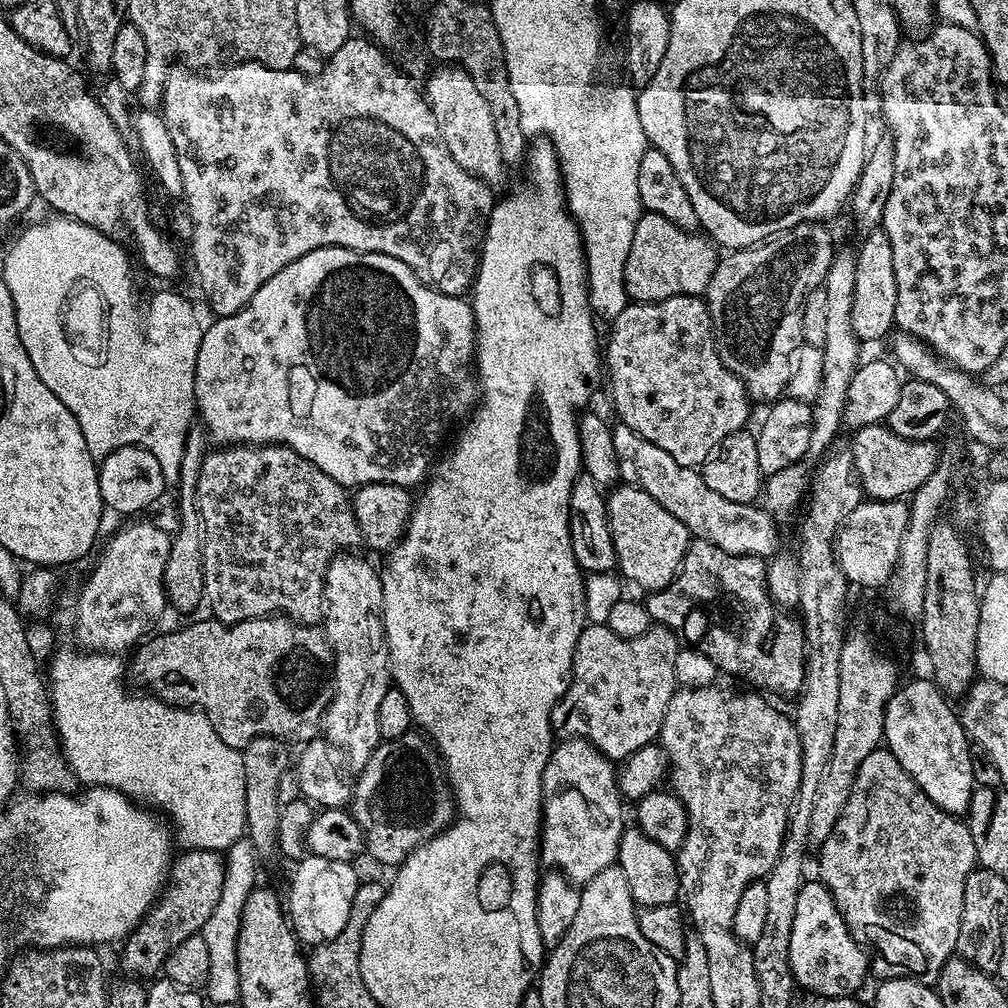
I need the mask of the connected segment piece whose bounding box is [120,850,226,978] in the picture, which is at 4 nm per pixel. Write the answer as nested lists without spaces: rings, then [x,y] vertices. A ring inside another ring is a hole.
[[[184,850],[173,859],[168,879],[156,903],[123,941],[120,968],[128,978],[155,977],[163,969],[174,946],[182,946],[182,942],[203,933],[206,918],[214,914],[214,906],[218,906],[218,898],[222,894],[225,863],[221,853],[210,850]]]

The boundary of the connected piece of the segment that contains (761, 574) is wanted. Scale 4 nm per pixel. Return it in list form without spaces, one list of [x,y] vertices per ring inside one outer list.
[[[693,539],[688,545],[684,561],[680,563],[680,570],[676,573],[676,579],[669,582],[668,587],[661,588],[660,591],[651,593],[646,600],[648,612],[652,615],[653,621],[657,625],[667,626],[673,632],[682,633],[682,640],[685,645],[695,646],[702,654],[713,660],[717,669],[721,673],[729,672],[732,676],[741,676],[744,680],[749,680],[752,684],[757,684],[760,688],[769,688],[772,692],[792,692],[799,693],[804,686],[804,665],[806,663],[806,639],[803,627],[799,623],[796,624],[786,617],[780,616],[776,620],[776,632],[768,632],[768,604],[770,605],[770,585],[768,582],[768,569],[765,561],[758,556],[735,556],[727,553],[726,550],[719,549],[718,546],[712,545],[708,541]]]

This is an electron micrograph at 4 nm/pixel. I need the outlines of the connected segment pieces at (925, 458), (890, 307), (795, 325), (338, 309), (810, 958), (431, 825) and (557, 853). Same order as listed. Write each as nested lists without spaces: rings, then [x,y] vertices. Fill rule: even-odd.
[[[884,422],[857,428],[853,436],[856,437],[852,440],[850,451],[852,459],[856,461],[856,473],[860,479],[860,489],[864,491],[867,499],[898,500],[911,497],[912,493],[918,490],[918,486],[922,486],[922,482],[926,482],[926,478],[930,478],[930,474],[934,474],[938,459],[938,448],[933,441],[907,440],[898,434],[894,434],[894,430],[890,430],[887,423]]]
[[[877,226],[863,239],[864,245],[860,252],[855,253],[856,277],[852,307],[852,332],[860,342],[880,340],[893,331],[898,302],[898,282],[894,278],[894,250],[890,250],[890,238],[884,233],[883,227]]]
[[[820,222],[799,224],[798,226],[788,229],[787,232],[780,233],[779,236],[771,240],[764,241],[763,244],[754,244],[751,248],[732,250],[719,257],[714,274],[708,283],[708,291],[706,293],[706,303],[710,310],[710,318],[712,319],[712,335],[716,338],[716,349],[722,358],[722,362],[741,382],[743,382],[744,388],[748,391],[749,401],[768,400],[767,402],[775,402],[785,395],[788,383],[792,381],[792,375],[796,369],[794,357],[797,355],[804,338],[802,334],[802,310],[804,309],[804,303],[815,288],[823,285],[824,275],[828,273],[828,267],[832,265],[834,257],[832,236],[824,228],[827,227]]]
[[[319,248],[310,254],[306,254],[302,258],[298,258],[294,262],[290,262],[290,266],[278,270],[278,274],[274,274],[274,278],[270,278],[270,282],[266,282],[261,286],[258,290],[258,294],[254,294],[254,298],[250,298],[250,302],[241,312],[235,312],[229,316],[221,316],[213,319],[213,321],[213,324],[210,325],[209,328],[207,325],[207,327],[203,329],[204,337],[200,343],[198,362],[196,363],[196,406],[199,419],[204,419],[202,424],[209,437],[211,437],[215,443],[217,440],[217,445],[220,446],[263,446],[265,444],[283,444],[285,448],[292,448],[298,454],[302,454],[302,458],[314,462],[314,466],[318,466],[318,470],[322,470],[330,478],[334,478],[334,482],[344,485],[345,489],[348,490],[355,490],[362,484],[393,484],[394,486],[402,486],[409,490],[423,485],[425,481],[429,479],[430,473],[433,471],[434,461],[437,459],[436,451],[439,450],[440,443],[443,442],[444,435],[448,432],[448,427],[450,427],[455,420],[461,419],[460,421],[463,421],[465,417],[475,409],[478,403],[478,380],[474,375],[476,323],[474,322],[471,303],[469,303],[467,299],[458,296],[447,296],[446,294],[437,292],[435,288],[430,288],[428,285],[420,283],[420,279],[413,274],[410,270],[410,266],[406,266],[398,258],[390,258],[386,254],[378,254],[377,252],[357,252],[355,248]]]
[[[805,879],[798,890],[794,926],[790,930],[790,970],[797,985],[819,998],[856,994],[870,976],[870,957],[850,934],[834,898],[819,879]]]
[[[413,730],[406,733],[402,738],[394,738],[393,740],[386,740],[380,743],[374,750],[374,754],[366,763],[364,767],[359,769],[357,780],[354,780],[354,787],[352,790],[352,798],[350,801],[350,811],[352,816],[358,822],[358,826],[364,835],[364,847],[367,855],[372,855],[374,859],[380,864],[392,864],[391,866],[399,866],[403,864],[404,859],[409,856],[413,850],[418,846],[422,846],[432,836],[444,831],[449,824],[452,823],[456,816],[456,802],[454,799],[454,789],[446,775],[446,769],[433,745],[419,731]]]
[[[568,738],[555,745],[552,757],[544,771],[544,810],[542,813],[542,839],[540,859],[545,865],[559,870],[572,884],[583,886],[602,870],[616,864],[620,839],[626,827],[625,801],[617,784],[618,772],[613,761],[602,755],[596,745],[579,738]]]

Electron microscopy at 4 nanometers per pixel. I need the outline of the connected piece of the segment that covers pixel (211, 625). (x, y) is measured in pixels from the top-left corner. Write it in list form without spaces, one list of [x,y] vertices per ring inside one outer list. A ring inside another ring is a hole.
[[[279,614],[259,616],[257,620],[243,620],[237,624],[207,619],[196,620],[177,632],[164,632],[153,640],[145,639],[131,653],[131,679],[133,676],[141,684],[139,687],[157,700],[203,712],[210,718],[218,738],[231,748],[242,750],[259,736],[275,736],[285,742],[317,739],[324,726],[324,715],[332,701],[334,687],[334,657],[323,631]]]

